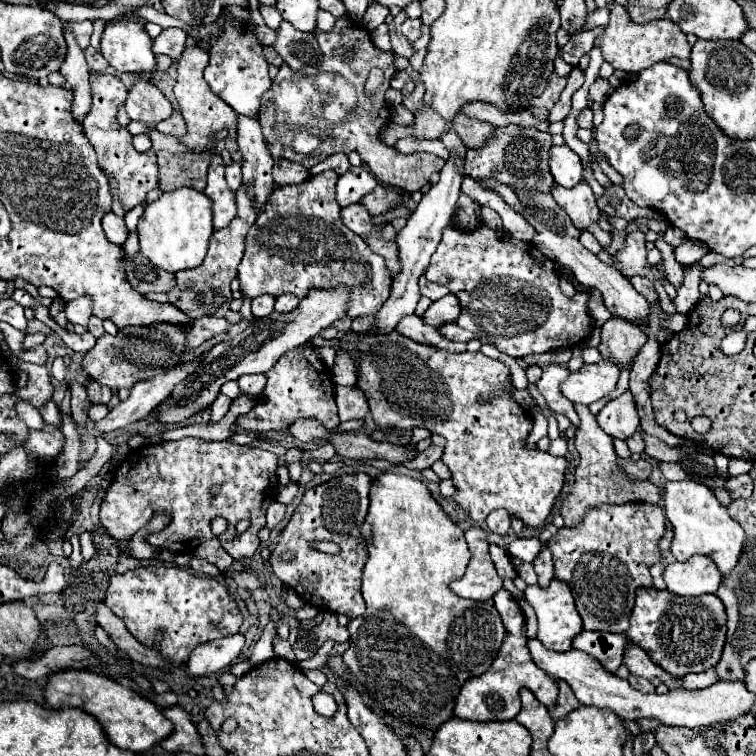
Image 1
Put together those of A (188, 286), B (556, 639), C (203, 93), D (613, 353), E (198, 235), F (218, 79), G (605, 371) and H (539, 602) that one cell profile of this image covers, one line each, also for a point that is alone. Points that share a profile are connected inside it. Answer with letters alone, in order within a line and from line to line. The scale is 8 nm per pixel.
A
B H
C
D
E
F
G

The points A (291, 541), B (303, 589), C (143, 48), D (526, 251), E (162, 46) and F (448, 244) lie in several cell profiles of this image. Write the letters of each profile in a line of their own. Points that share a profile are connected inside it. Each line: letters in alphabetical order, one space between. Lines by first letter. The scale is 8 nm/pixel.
A B
C
D F
E

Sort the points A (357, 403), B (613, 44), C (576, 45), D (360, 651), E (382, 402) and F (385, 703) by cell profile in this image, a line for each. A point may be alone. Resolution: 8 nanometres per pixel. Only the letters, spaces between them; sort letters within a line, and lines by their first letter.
A
B
C
D F
E

